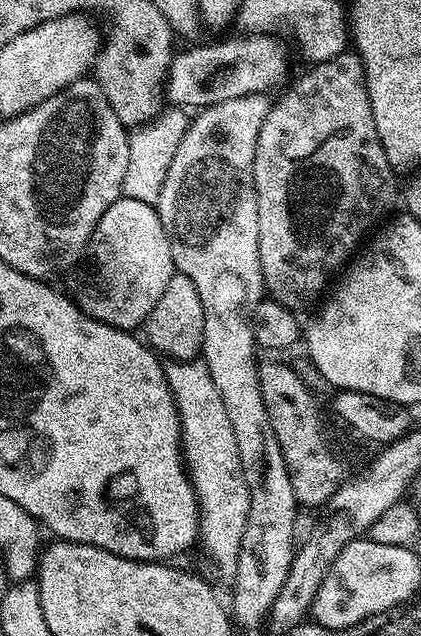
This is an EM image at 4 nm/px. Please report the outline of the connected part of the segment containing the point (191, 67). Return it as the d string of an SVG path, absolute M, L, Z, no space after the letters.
M242 34L237 38L239 40L222 44L219 48L186 48L183 52L181 49L170 64L170 73L166 76L165 99L183 110L201 110L253 92L265 93L270 90L266 88L273 84L287 83L290 64L286 61L286 48L277 44L273 35Z

